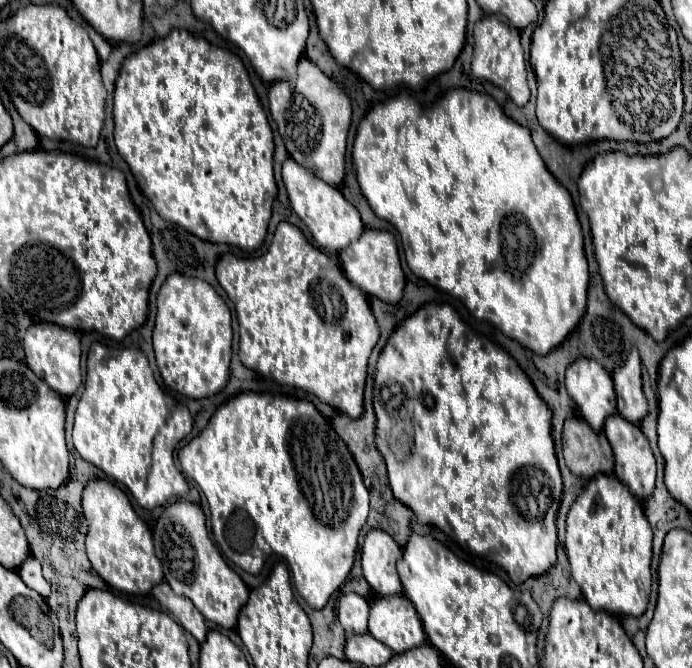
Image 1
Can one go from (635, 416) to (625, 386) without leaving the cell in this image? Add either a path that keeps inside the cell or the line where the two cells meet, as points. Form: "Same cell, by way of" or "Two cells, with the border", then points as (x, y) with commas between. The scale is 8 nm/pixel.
Same cell, by way of (629, 401)

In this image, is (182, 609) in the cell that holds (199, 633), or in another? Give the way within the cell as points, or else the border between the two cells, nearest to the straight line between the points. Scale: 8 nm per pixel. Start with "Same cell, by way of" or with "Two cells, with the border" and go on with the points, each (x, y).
Same cell, by way of (187, 622)

